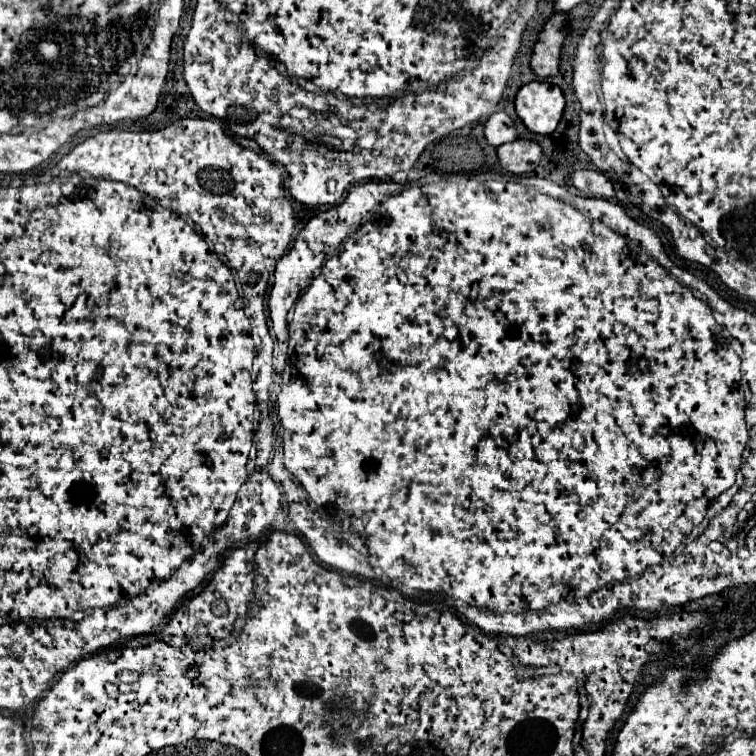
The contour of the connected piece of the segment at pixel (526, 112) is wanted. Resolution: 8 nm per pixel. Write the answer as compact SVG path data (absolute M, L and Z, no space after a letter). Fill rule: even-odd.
M546 81L526 83L516 95L516 113L534 133L552 133L562 119L564 107L564 93Z

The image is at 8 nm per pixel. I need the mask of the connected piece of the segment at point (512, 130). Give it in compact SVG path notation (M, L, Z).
M504 111L494 113L494 115L486 121L484 133L486 133L488 143L494 145L494 147L500 147L500 145L504 145L504 143L512 143L512 141L518 139L516 127L514 127L512 119L508 117L508 113L504 113Z

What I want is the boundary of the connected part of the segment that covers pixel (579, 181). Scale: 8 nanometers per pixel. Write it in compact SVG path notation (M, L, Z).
M580 169L576 173L572 173L572 183L576 185L576 189L582 195L588 197L604 197L604 199L612 199L616 195L612 181L600 173L600 171L592 171L592 169Z

